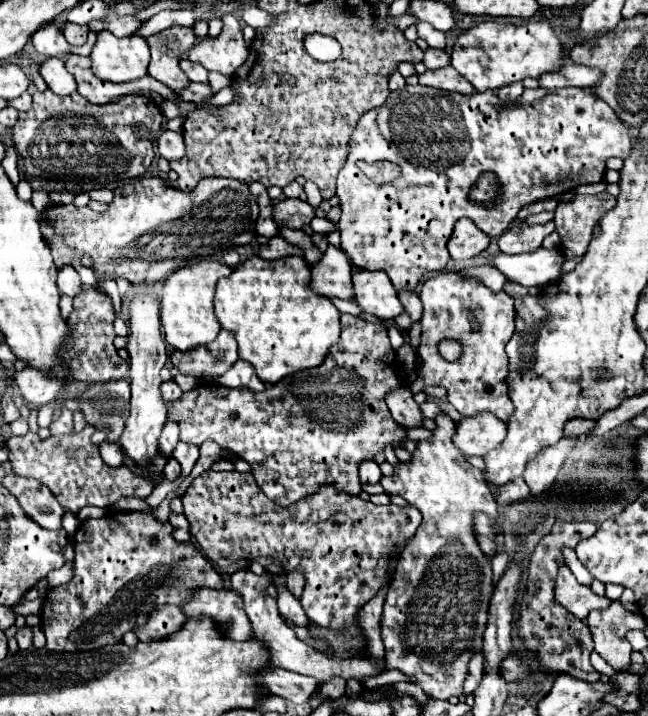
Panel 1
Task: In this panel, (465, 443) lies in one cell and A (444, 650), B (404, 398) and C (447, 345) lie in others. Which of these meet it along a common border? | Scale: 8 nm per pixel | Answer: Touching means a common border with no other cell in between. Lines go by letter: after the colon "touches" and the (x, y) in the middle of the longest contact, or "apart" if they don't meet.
A: touches (455, 443)
B: apart
C: apart

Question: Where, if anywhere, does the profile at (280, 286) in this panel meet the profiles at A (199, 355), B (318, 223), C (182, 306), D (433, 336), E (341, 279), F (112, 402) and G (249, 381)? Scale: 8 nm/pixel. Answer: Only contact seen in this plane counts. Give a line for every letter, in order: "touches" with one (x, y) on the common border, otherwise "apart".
A: touches (230, 333)
B: apart
C: touches (214, 296)
D: apart
E: touches (314, 288)
F: apart
G: touches (254, 370)

